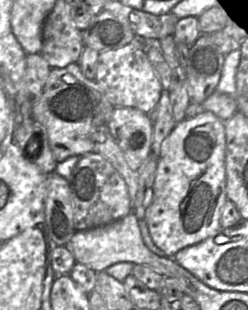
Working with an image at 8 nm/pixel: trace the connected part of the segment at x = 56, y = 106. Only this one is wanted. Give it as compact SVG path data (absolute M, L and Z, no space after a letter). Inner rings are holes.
M73 62L63 68L51 68L40 98L33 107L33 119L45 129L53 157L59 163L70 156L82 156L93 152L91 135L98 127L108 125L114 108L98 83L86 78L78 63Z

